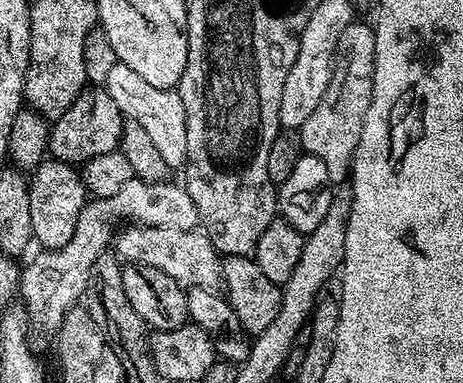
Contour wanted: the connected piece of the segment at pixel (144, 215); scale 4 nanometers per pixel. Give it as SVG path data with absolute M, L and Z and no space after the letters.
M132 177L129 183L114 196L95 198L87 201L79 213L78 227L68 244L60 249L39 251L28 264L23 265L20 275L19 297L26 300L27 313L38 318L44 332L53 333L61 326L66 312L77 305L89 291L92 284L93 266L111 245L116 214L120 212L122 221L137 225L160 228L197 229L199 218L194 200L182 184L173 181L148 182Z

